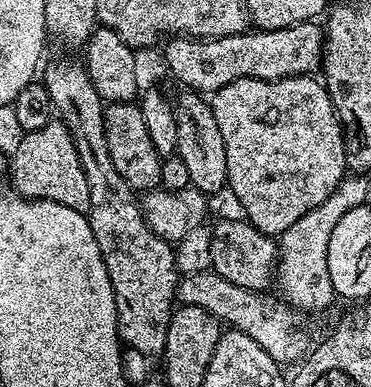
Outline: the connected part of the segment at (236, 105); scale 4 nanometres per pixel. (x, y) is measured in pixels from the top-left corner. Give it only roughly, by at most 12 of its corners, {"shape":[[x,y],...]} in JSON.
{"shape":[[314,76],[241,78],[209,103],[228,190],[281,236],[347,177]]}

